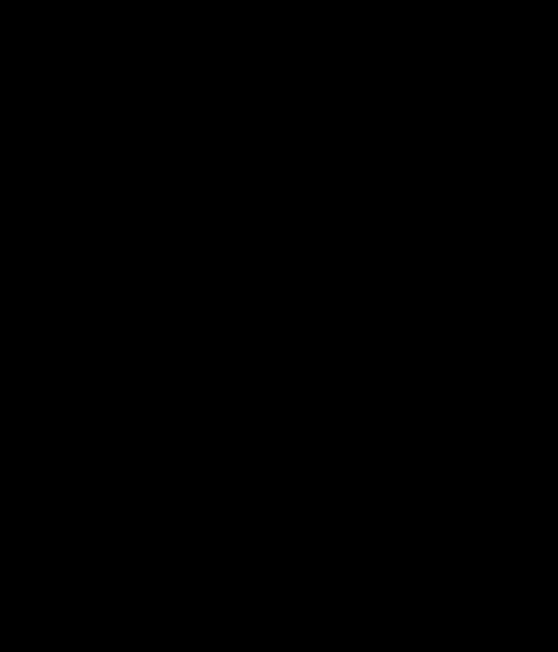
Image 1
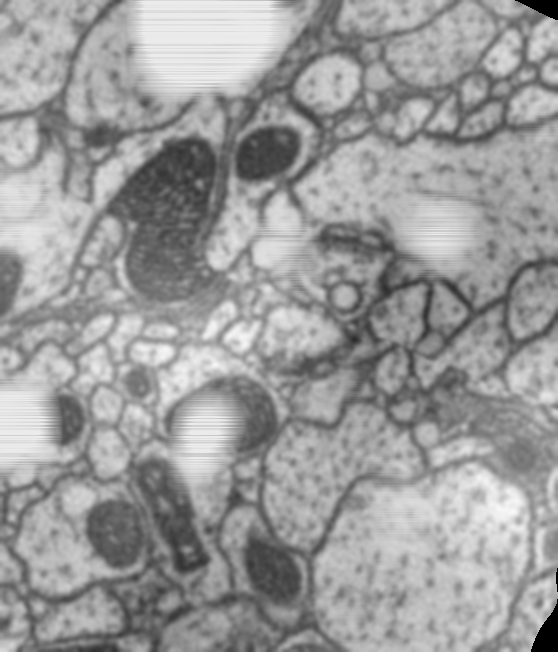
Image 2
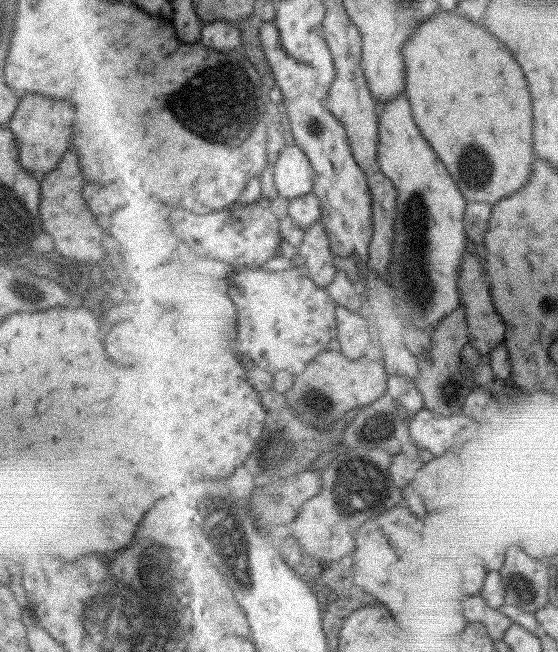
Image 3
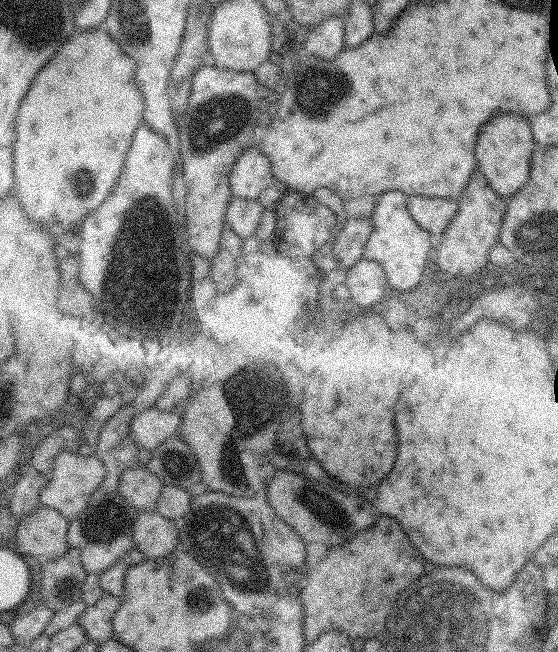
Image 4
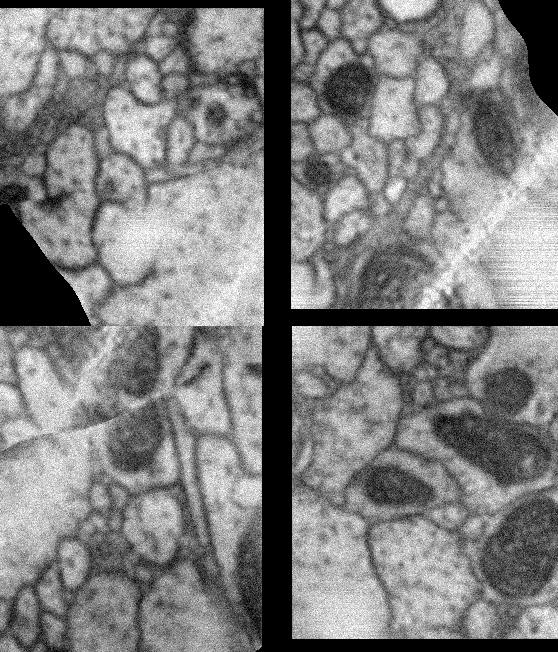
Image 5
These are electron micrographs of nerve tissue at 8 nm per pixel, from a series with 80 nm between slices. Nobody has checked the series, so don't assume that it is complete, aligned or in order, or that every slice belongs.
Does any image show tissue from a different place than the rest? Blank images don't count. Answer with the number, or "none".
none

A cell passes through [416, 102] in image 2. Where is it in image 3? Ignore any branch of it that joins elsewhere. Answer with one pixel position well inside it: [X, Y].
[224, 36]

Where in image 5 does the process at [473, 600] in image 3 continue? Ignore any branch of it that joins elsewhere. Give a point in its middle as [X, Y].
[312, 0]

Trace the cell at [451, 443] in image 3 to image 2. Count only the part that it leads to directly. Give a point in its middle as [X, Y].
[151, 355]

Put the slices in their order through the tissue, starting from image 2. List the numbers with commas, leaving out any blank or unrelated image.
2, 5, 4, 3

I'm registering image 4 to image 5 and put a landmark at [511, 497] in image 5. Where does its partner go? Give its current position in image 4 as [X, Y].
[247, 505]

